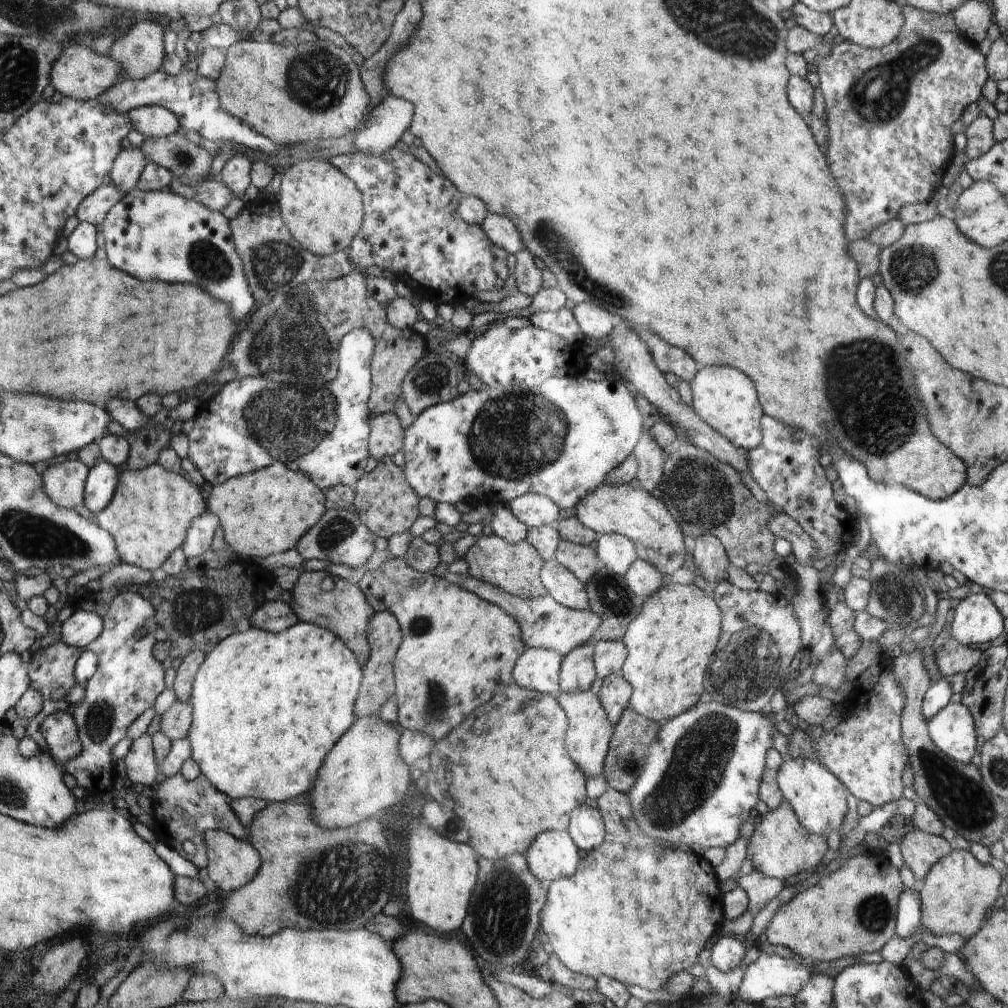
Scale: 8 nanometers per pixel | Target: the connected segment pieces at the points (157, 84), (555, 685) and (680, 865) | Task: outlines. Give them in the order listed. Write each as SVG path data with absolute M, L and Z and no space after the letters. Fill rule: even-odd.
M160 68L142 80L122 79L96 100L104 107L109 107L121 115L130 113L132 109L139 106L156 105L164 107L179 117L182 132L198 132L205 143L211 146L215 146L220 141L227 141L231 144L246 146L252 151L262 152L268 156L277 155L279 150L283 149L279 143L257 133L247 123L228 114L222 107L222 100L220 100L217 90L217 81L204 78L197 70L192 72L182 70L179 75L173 77L168 75L163 68Z
M528 647L518 657L512 676L518 686L557 697L561 691L562 662L563 655L558 651Z
M607 787L597 802L605 824L604 842L585 853L571 877L550 883L541 918L542 933L548 936L553 952L575 973L595 979L608 975L626 986L641 986L661 993L663 984L670 977L687 971L698 960L698 954L704 950L708 938L712 938L724 918L722 892L718 888L714 868L703 856L680 848L664 848L660 844L665 842L643 833L627 794Z

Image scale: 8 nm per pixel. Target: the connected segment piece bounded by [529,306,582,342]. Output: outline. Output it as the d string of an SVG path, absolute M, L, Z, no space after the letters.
M565 306L554 312L532 313L529 320L535 327L554 332L567 341L579 341L582 338L576 318L574 318L572 311Z

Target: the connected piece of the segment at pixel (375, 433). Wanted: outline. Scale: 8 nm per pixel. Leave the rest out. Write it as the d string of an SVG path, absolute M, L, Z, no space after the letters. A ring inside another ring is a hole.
M384 413L372 419L371 453L377 461L394 456L402 446L405 432L396 413Z

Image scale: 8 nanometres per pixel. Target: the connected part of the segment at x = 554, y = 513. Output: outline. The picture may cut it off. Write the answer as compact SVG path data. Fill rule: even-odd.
M526 493L510 501L512 514L528 528L553 527L558 520L558 505L551 498L536 493Z

